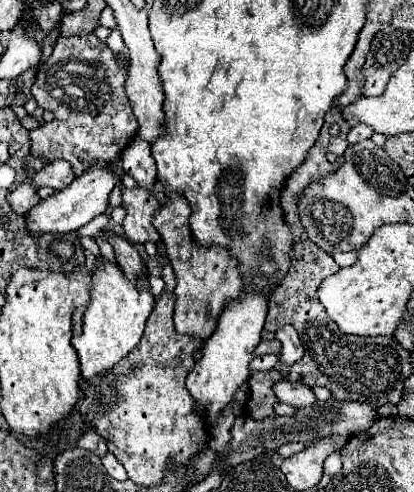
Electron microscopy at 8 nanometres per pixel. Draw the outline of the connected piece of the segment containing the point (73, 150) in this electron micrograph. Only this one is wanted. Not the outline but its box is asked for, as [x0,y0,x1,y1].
[30,34,138,176]

